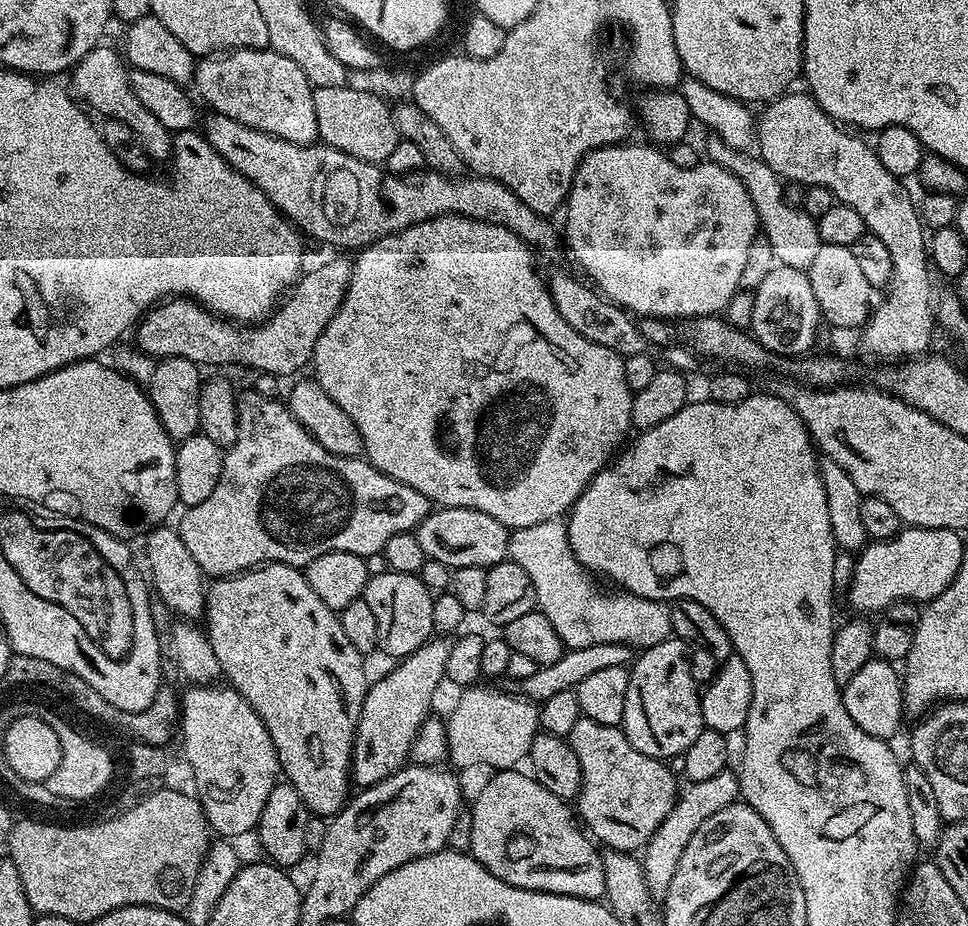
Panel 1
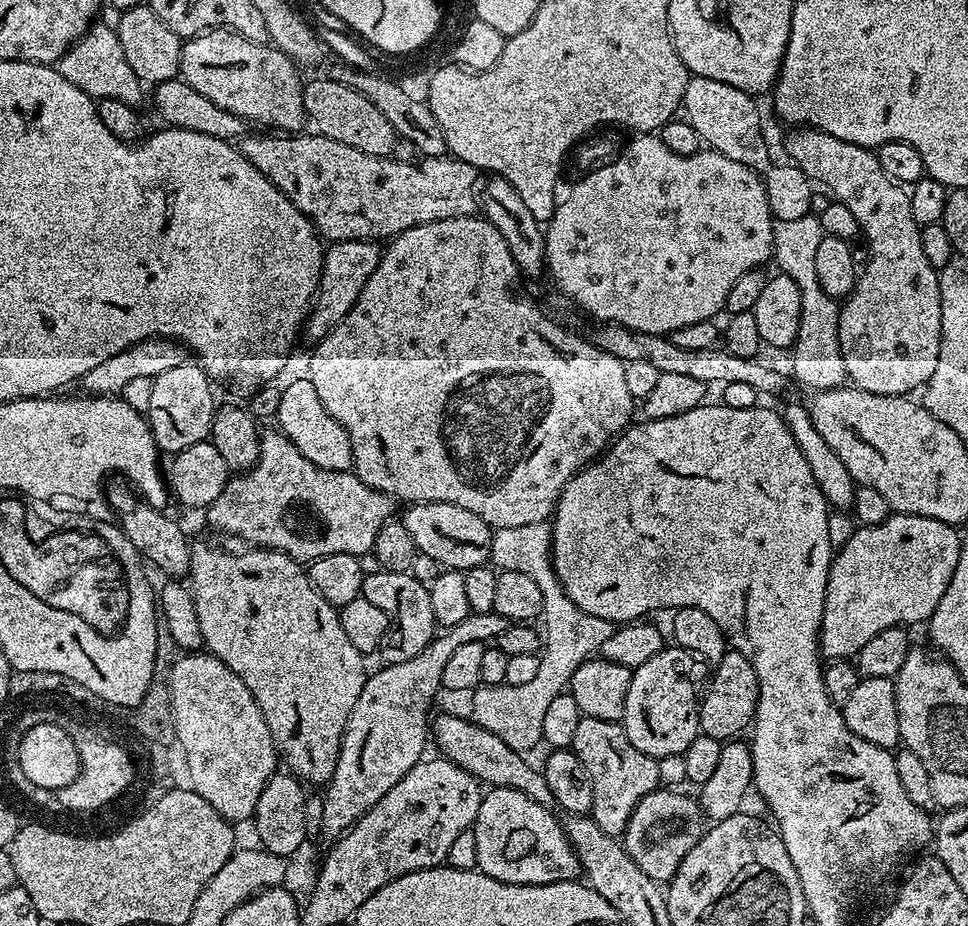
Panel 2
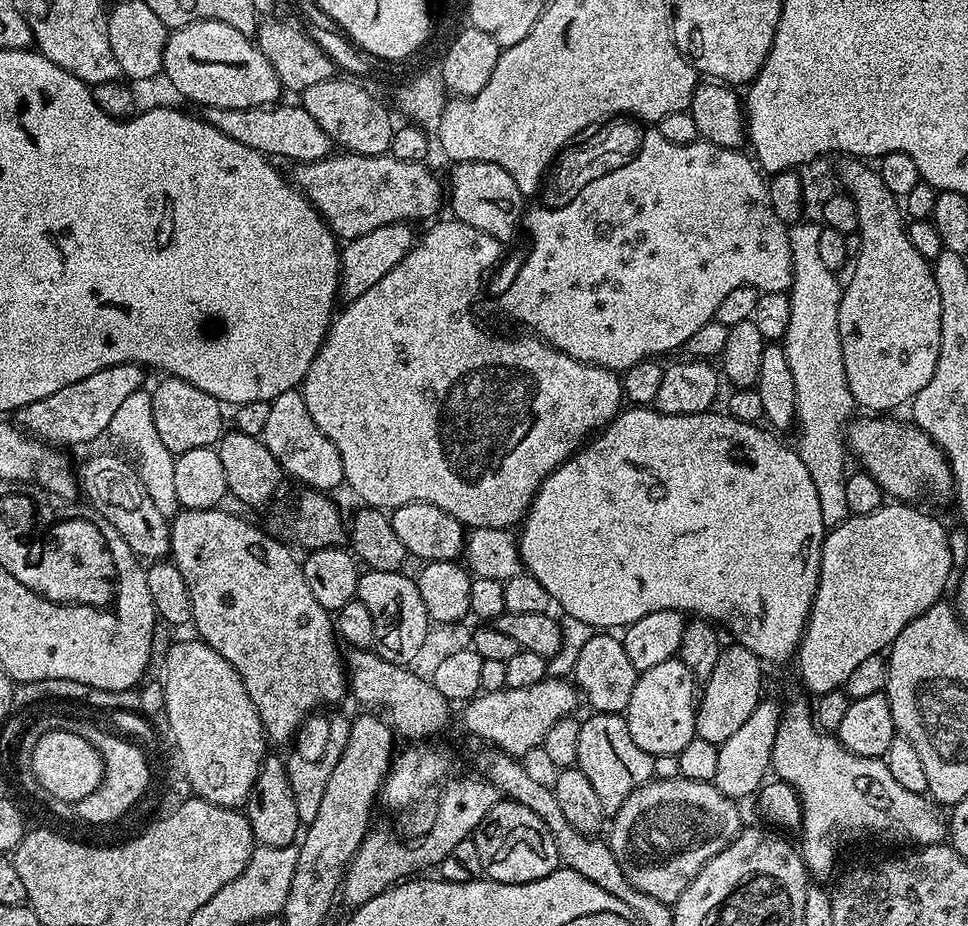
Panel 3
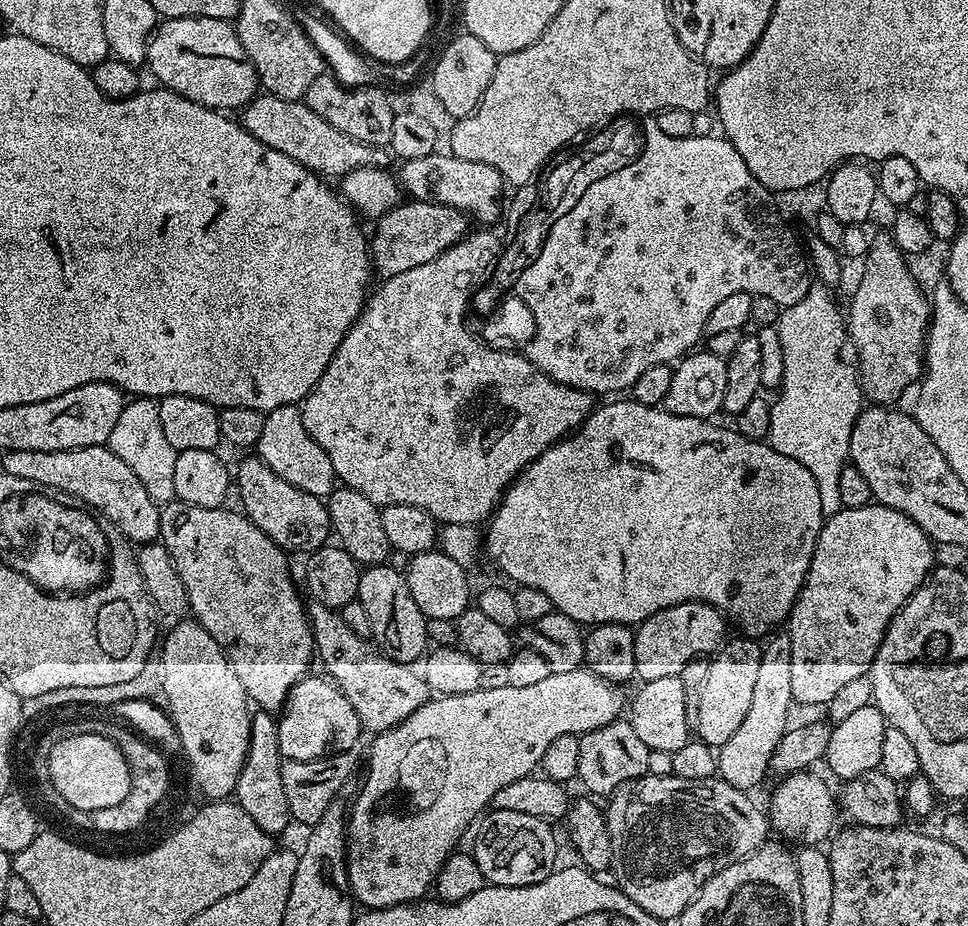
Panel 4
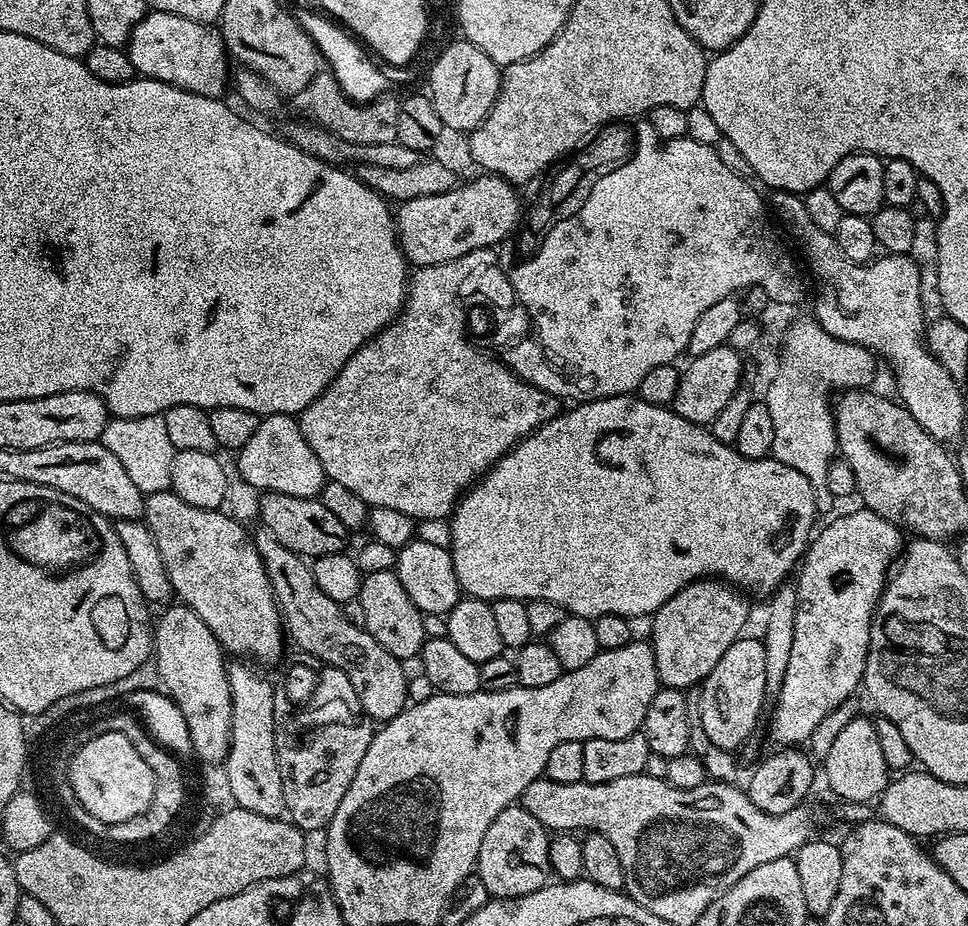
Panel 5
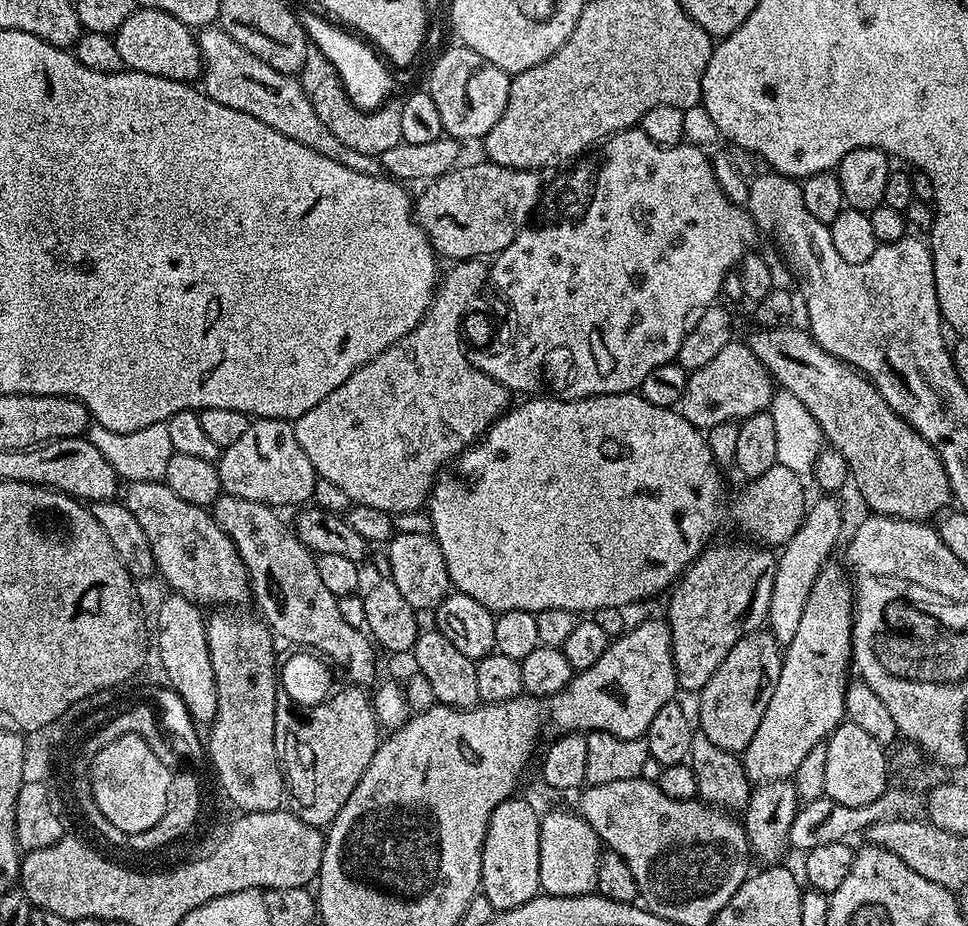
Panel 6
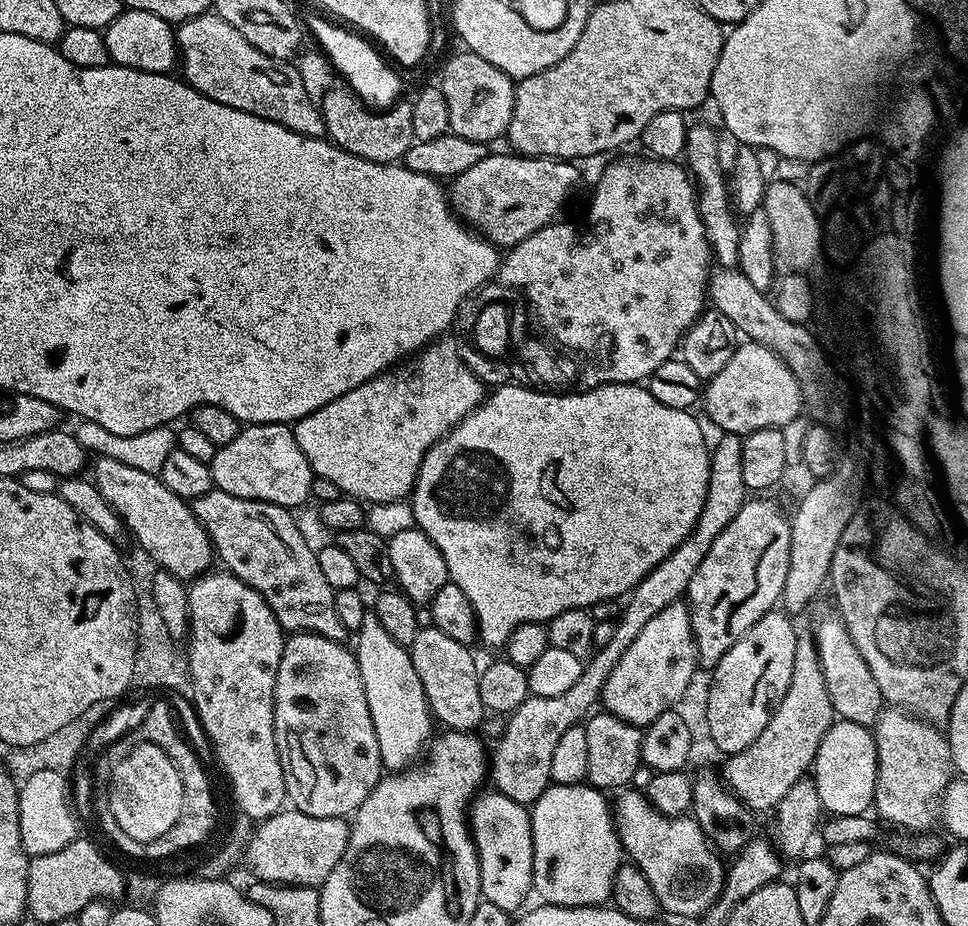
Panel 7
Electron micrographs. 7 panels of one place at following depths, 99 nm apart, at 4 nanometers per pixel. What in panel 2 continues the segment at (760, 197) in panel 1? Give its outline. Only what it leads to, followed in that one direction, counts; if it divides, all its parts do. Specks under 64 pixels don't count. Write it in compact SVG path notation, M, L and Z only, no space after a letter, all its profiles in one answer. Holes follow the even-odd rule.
M808 213L798 220L777 220L773 223L773 261L779 266L777 269L798 286L802 298L799 330L796 343L792 347L792 366L797 380L810 390L841 387L847 379L841 344L838 342L839 303L835 297L822 290L815 267L815 255L818 254L819 243L824 237L820 219L813 213Z

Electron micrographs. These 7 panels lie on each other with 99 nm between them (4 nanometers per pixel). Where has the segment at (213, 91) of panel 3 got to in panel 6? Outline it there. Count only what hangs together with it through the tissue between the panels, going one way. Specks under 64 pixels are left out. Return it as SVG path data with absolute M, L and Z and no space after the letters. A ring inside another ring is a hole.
M137 7L114 33L125 69L167 80L196 82L202 76L200 41L188 25L157 8Z

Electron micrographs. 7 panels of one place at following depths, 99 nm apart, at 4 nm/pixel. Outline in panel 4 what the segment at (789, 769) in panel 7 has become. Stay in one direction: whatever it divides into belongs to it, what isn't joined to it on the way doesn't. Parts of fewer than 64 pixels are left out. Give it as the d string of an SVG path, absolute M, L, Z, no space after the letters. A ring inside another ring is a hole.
M875 502L861 508L842 508L820 527L812 561L798 598L786 621L790 638L790 690L797 705L827 706L830 698L854 678L869 675L888 623L933 571L933 541L906 514Z

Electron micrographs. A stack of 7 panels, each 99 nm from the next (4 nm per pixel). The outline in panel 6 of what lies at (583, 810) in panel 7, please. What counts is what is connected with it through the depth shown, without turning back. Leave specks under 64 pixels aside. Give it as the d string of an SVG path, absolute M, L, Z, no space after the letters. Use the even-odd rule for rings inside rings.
M575 811L548 812L540 816L538 874L540 887L549 896L591 896L598 882L598 858L602 845L598 834Z

